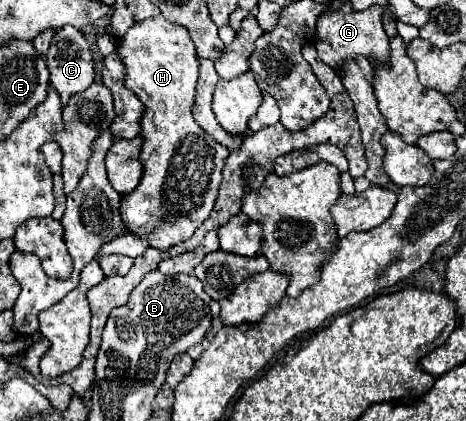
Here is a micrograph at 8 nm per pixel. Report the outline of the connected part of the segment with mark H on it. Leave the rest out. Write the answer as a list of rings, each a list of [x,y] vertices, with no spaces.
[[[163,16],[147,18],[127,30],[117,52],[127,68],[125,86],[133,90],[147,108],[141,120],[143,146],[139,160],[143,164],[143,176],[139,186],[123,196],[119,214],[131,236],[147,240],[151,248],[165,252],[191,238],[199,224],[211,214],[229,150],[215,142],[193,120],[191,108],[199,64],[185,28],[167,22]]]

